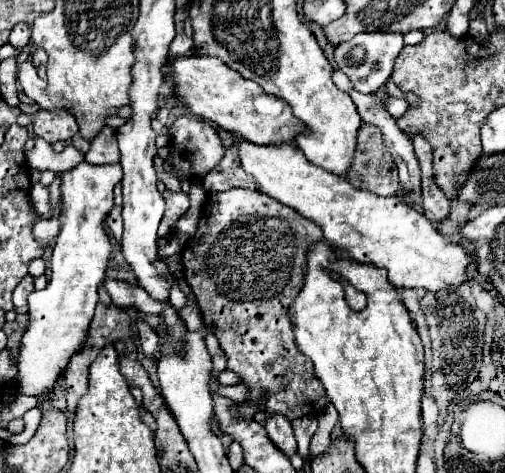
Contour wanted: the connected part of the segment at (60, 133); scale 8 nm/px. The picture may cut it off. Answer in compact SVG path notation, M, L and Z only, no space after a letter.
M40 110L34 118L32 130L36 136L44 138L50 144L54 144L58 140L70 140L74 134L78 134L76 120L72 120L72 116L64 110L60 110L60 114Z

